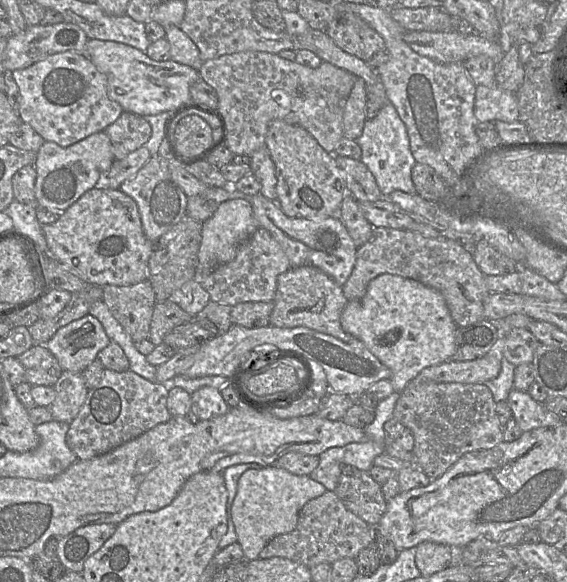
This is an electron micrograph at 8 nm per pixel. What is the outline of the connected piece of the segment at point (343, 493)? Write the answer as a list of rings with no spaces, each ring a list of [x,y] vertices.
[[[343,466],[334,492],[349,511],[370,526],[376,527],[386,512],[387,502],[381,485],[369,472]]]

